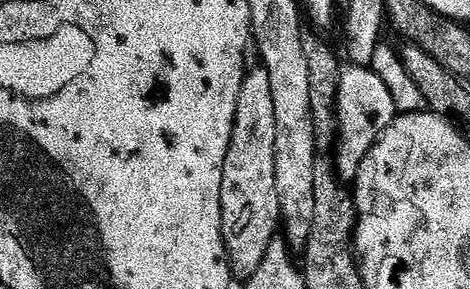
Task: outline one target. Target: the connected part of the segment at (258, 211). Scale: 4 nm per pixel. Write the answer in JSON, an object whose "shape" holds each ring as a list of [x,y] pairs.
{"shape":[[[264,66],[250,70],[241,80],[237,108],[233,114],[233,132],[229,138],[227,157],[223,165],[221,186],[221,240],[230,260],[257,261],[257,247],[269,247],[275,241],[273,230],[279,227],[279,208],[275,189],[275,101],[271,97],[271,81]]]}

